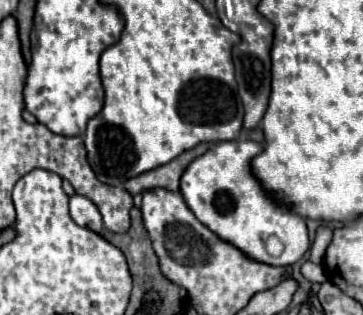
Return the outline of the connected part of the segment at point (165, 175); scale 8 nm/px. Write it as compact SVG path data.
M200 143L196 145L194 149L182 153L180 157L176 157L174 161L158 167L158 169L152 169L152 171L146 171L130 181L124 183L126 191L130 195L136 195L136 193L144 193L144 191L150 191L150 189L168 189L168 191L178 191L178 181L180 181L180 175L184 173L184 169L196 159L200 157L202 153L206 153L208 145L206 143Z

